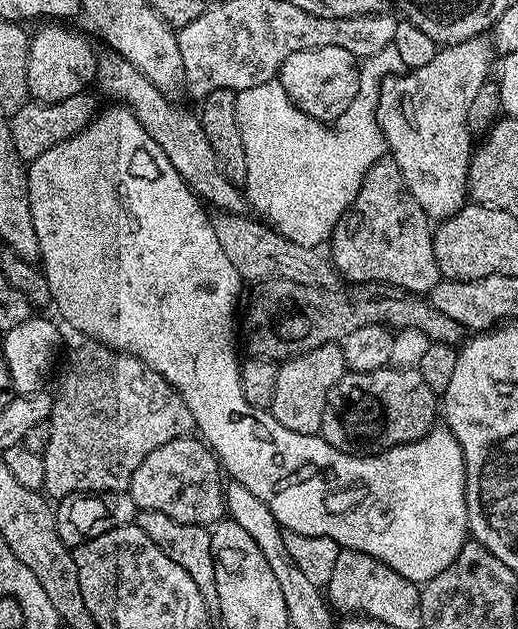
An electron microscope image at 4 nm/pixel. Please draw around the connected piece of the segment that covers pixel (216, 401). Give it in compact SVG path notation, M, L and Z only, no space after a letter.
M111 104L108 110L100 109L91 123L81 132L74 134L69 140L57 143L53 148L41 152L27 166L27 187L29 188L29 208L33 212L33 228L37 228L37 240L39 241L39 257L41 269L49 280L51 300L54 309L59 309L59 314L75 330L80 330L88 339L100 342L102 346L112 346L123 354L134 354L140 358L149 368L153 368L165 379L175 391L189 404L189 412L193 412L196 431L201 435L202 441L210 446L215 457L219 459L220 467L226 475L236 482L245 484L261 504L273 512L273 516L279 521L284 531L292 530L301 536L325 536L333 540L344 550L356 550L365 552L393 568L393 572L401 572L405 580L416 584L422 584L433 580L457 560L457 556L463 551L463 545L469 540L467 529L467 473L465 472L465 460L463 449L453 436L453 432L446 425L436 425L423 438L415 442L408 442L405 446L394 446L388 450L378 451L370 456L366 454L346 454L333 444L329 444L319 434L298 434L289 432L270 412L270 409L262 410L253 408L245 400L245 392L241 392L241 376L238 374L241 365L241 354L235 351L235 322L237 326L237 314L235 309L240 309L239 293L245 286L244 279L240 278L237 268L225 256L221 244L217 244L217 232L213 232L211 223L212 215L205 209L204 203L181 180L177 168L161 152L161 144L145 132L141 120L131 109L122 104Z

